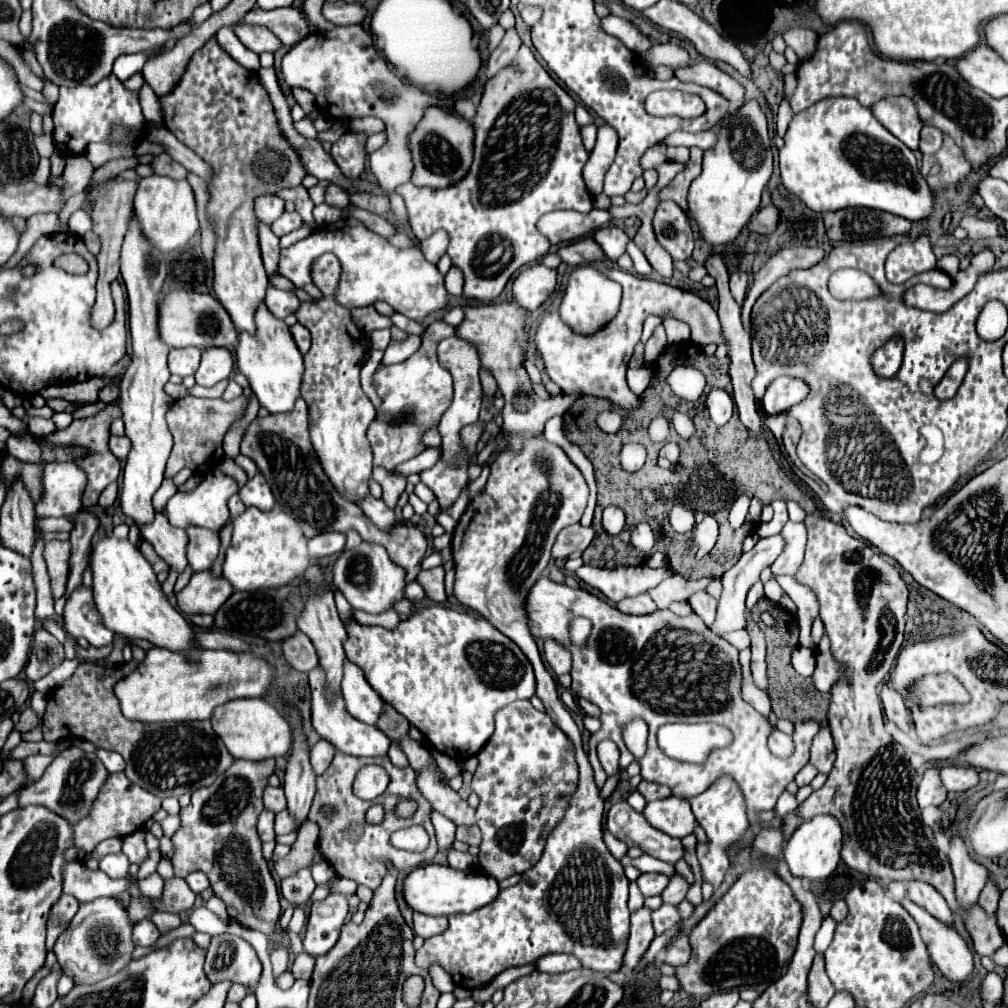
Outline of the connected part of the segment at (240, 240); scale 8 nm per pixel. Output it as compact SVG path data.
M215 35L191 57L191 63L187 65L187 71L183 73L183 79L179 85L165 97L161 97L163 105L163 117L165 127L187 147L191 147L203 161L207 161L213 167L213 183L209 185L211 191L211 203L207 205L207 213L211 219L215 219L215 233L217 233L217 245L215 245L215 295L221 301L221 305L227 309L237 333L251 333L255 335L255 311L265 301L265 291L269 287L267 273L261 261L259 241L257 241L257 217L253 213L253 199L261 193L277 193L281 187L299 185L305 177L305 169L295 155L293 147L287 143L287 139L281 135L273 105L265 93L265 89L259 83L259 75L255 71L247 71L241 67L231 55L219 47Z

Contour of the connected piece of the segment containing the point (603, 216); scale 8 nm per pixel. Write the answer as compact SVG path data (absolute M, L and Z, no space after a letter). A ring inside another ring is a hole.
M593 209L587 215L577 211L551 211L539 219L537 229L543 235L547 235L553 245L557 245L557 243L577 241L587 233L607 225L611 219L613 217L609 211L599 211L599 209Z

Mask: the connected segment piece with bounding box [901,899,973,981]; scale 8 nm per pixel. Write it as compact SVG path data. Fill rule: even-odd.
M903 899L901 905L917 921L931 961L941 969L941 973L953 981L967 979L973 971L973 955L959 933L953 927L947 927L947 923L939 923L933 915L927 915L927 911L909 899Z

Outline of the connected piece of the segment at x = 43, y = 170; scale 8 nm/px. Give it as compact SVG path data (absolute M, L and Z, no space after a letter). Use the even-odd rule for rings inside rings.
M41 159L39 167L30 176L30 180L37 185L46 185L49 179L49 159Z

